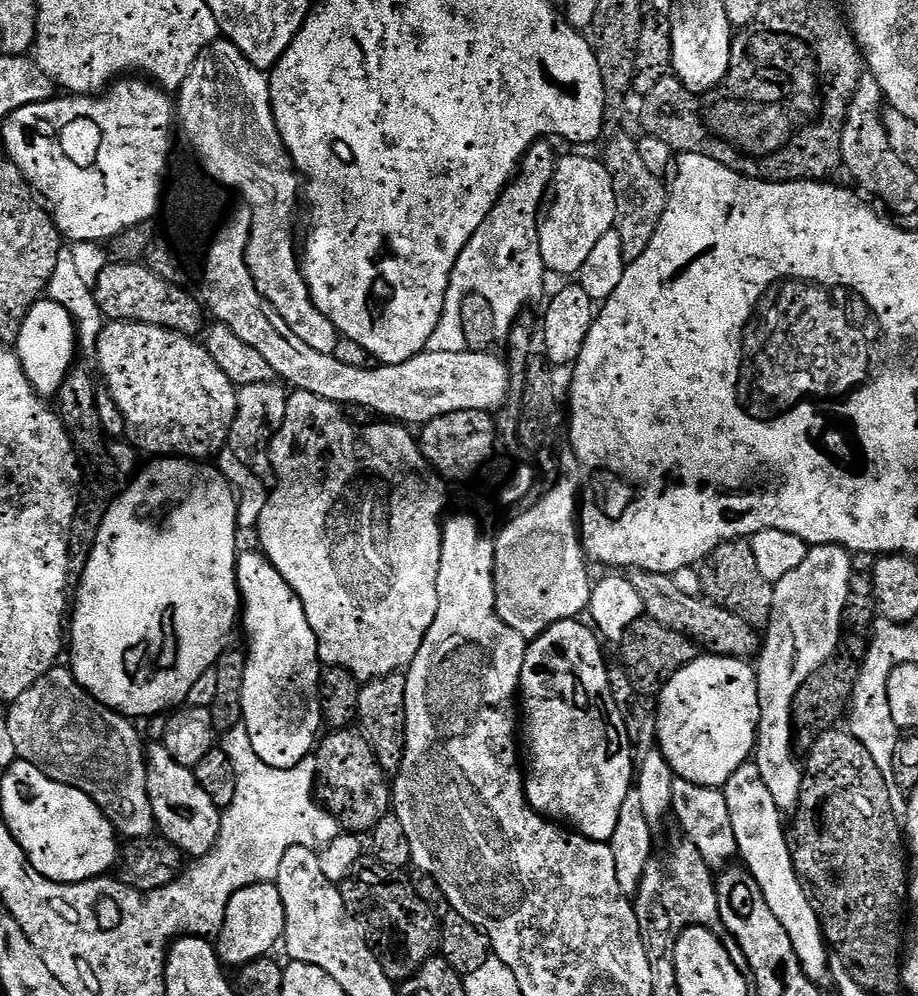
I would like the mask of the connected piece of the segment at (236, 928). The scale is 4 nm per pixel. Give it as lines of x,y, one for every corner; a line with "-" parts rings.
275,883
251,884
238,890
230,898
226,906
224,924
220,927
220,934
215,941
216,954
221,965
239,966
249,964
269,955
272,947
279,945
284,939
284,907
282,894
278,894

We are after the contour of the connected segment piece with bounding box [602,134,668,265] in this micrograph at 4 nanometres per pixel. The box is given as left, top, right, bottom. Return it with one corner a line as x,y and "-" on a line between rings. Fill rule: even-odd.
621,134
607,141
603,147
605,148
602,163
610,174
616,199
614,231
622,238
622,258
625,265
630,265
638,258
642,258
646,246
650,246
650,238
654,238
658,230
658,222
662,222
662,214
668,205
668,188
661,177
650,174
650,171
646,170
635,139
631,140
627,134

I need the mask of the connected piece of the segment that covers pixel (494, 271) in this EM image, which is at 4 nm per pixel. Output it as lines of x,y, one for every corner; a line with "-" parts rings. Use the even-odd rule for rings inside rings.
536,141
520,161
515,175
507,188
500,193
498,202
490,210
486,222
478,226
474,238
466,242
446,290
445,313
459,309
462,298
477,292
494,310
497,337
507,337
513,324
522,313
544,292
546,269
542,262
542,250
538,242
542,205
552,186
552,175
556,169
557,155
549,141

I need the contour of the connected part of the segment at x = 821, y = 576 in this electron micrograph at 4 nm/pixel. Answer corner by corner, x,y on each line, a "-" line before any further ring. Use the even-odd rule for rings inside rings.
817,544
809,547
798,570
790,570
786,578
774,585
770,622
754,664
760,707
754,763
758,766
758,774
762,774
762,782
766,782
770,794
774,794
774,802
784,814
791,813
799,805
804,781
804,768
801,761
800,764
796,761
794,751
794,698
798,690
802,690
802,682
806,682
818,666
837,655
841,647
840,631
846,628
850,578
854,571
852,560
853,553
841,544

